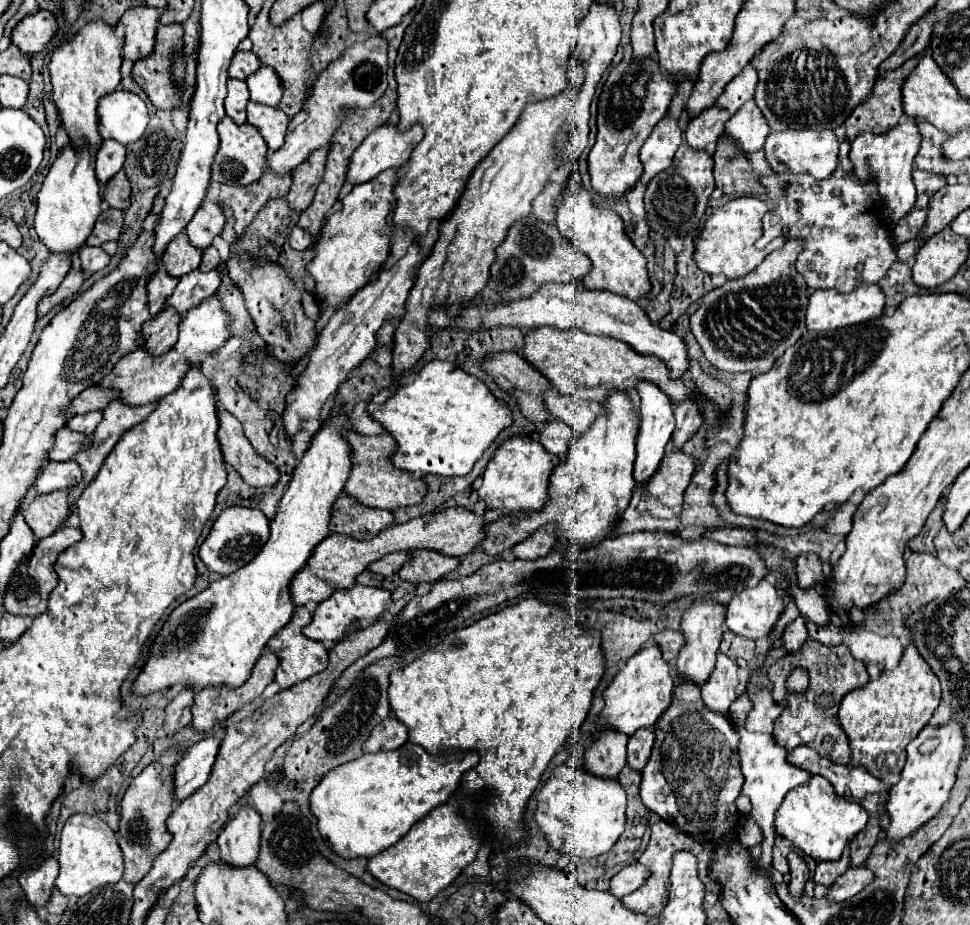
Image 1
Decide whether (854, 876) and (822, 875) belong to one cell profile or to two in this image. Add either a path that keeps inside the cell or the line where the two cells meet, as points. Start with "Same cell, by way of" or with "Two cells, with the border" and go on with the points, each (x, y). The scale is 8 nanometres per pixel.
Two cells, with the border (828, 888), (837, 880), (837, 877), (840, 877), (847, 869), (849, 869), (850, 866)

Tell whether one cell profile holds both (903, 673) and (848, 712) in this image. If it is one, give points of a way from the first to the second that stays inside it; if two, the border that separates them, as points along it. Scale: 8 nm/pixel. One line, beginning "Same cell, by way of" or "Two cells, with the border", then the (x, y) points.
Same cell, by way of (867, 693)

